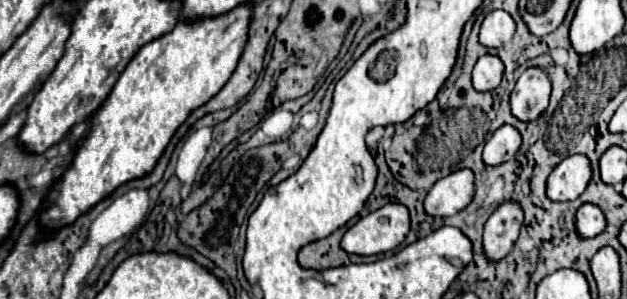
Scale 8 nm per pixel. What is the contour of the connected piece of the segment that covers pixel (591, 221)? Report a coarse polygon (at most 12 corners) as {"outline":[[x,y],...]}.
{"outline":[[585,203],[575,213],[579,239],[591,239],[605,229],[605,215]]}

